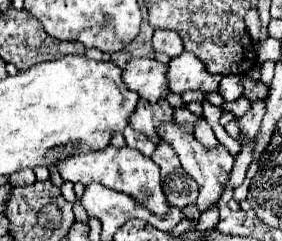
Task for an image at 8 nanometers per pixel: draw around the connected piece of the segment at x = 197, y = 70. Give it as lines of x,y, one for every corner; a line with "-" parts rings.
182,53
168,63
168,89
172,93
184,93
190,89
202,91
218,91
220,75
210,75
204,65
192,57
192,53

